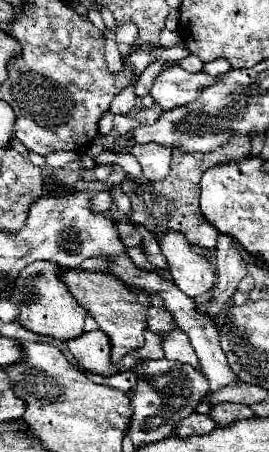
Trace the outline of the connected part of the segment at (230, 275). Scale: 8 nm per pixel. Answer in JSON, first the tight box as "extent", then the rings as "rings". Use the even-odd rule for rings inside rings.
{"extent":[210,235,248,317],"rings":[[[228,235],[218,237],[216,245],[216,269],[218,269],[218,283],[212,295],[212,309],[210,317],[216,317],[222,309],[222,305],[232,297],[236,291],[236,285],[240,283],[242,277],[248,275],[248,263],[244,261],[244,251],[242,247]]]}

